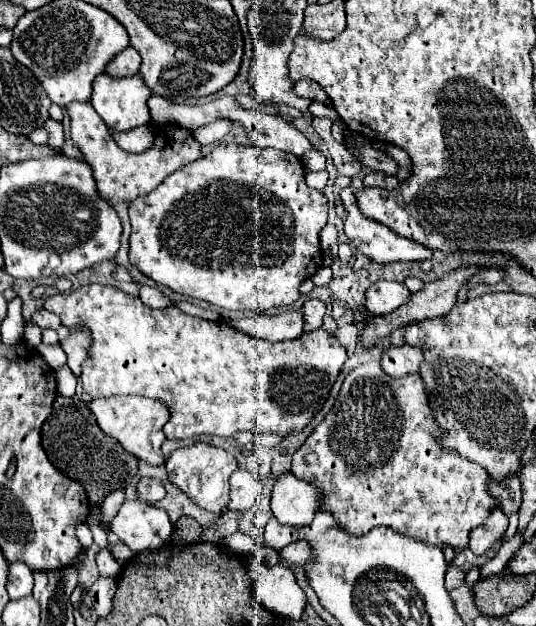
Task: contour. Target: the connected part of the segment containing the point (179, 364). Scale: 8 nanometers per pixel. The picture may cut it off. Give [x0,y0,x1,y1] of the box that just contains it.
[41,284,347,438]

